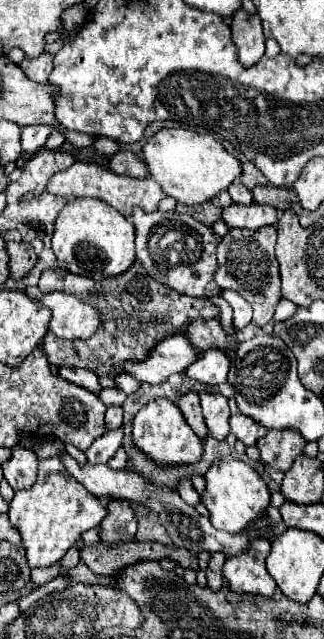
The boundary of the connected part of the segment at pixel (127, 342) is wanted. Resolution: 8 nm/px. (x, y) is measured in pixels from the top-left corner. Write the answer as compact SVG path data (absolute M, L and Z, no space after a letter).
M133 264L127 272L107 278L103 282L89 284L85 278L69 274L61 268L45 270L39 278L39 290L49 292L67 292L79 300L95 306L101 314L101 326L89 340L61 340L51 332L43 340L43 350L51 366L69 366L69 368L87 368L97 376L115 376L125 372L123 362L147 358L151 348L157 346L167 336L177 334L185 324L197 318L217 318L219 308L209 298L191 298L183 296L169 286L155 282L141 264Z

